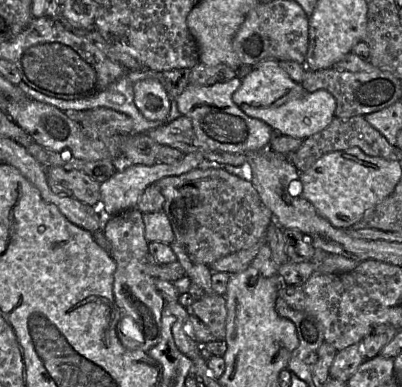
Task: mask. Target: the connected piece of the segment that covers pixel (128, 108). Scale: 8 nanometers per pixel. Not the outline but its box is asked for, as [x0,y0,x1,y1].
[17,76,181,134]

